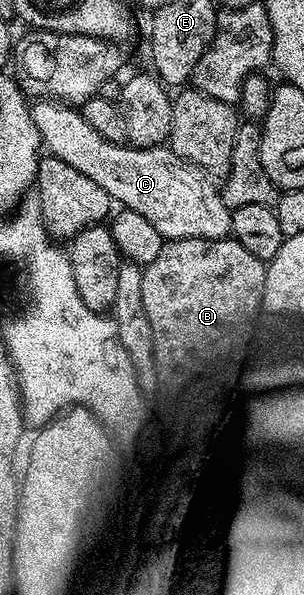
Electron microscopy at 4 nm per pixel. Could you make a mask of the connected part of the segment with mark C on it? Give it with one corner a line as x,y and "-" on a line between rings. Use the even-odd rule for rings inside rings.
40,99
35,104
31,106
32,118
40,132
43,148
51,156
62,159
72,167
78,167
78,171
90,175
90,179
94,179
108,192
113,202
146,215
146,219
150,219
150,223
158,227
161,237
175,239
195,235
224,235
231,230
232,210
224,201
221,186
209,177
207,171
200,165
179,157
172,148
164,145
141,147
111,141
98,135
98,131
84,118
83,112
68,103
61,103
55,99

